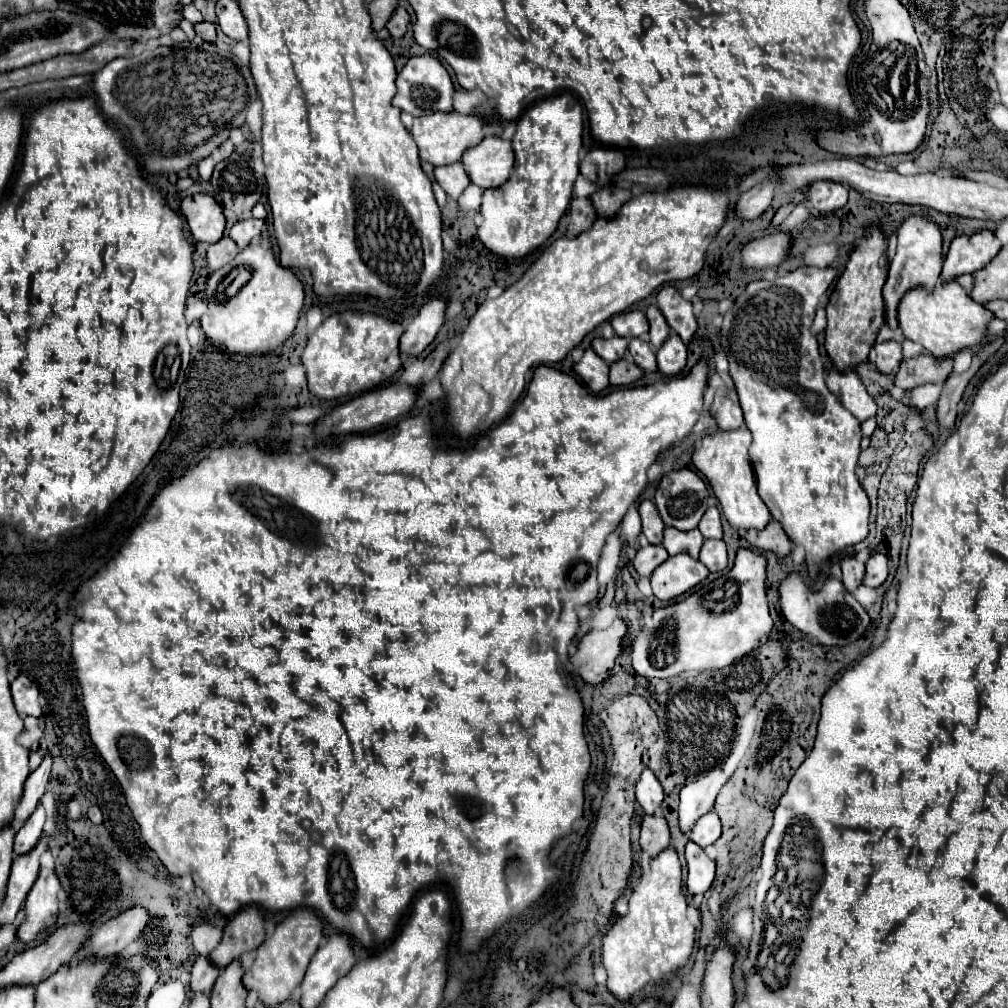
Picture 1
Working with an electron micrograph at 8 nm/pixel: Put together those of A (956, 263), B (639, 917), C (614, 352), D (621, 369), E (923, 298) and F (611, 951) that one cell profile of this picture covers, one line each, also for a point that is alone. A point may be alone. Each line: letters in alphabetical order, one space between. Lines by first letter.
A
B F
C
D
E

